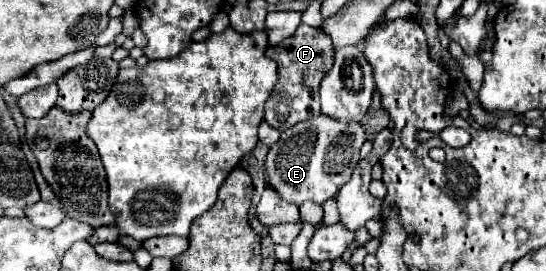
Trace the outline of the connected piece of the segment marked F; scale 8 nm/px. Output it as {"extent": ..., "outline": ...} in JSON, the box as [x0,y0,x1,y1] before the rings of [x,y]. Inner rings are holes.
{"extent":[265,24,333,130],"outline":[[[301,24],[289,40],[283,40],[277,46],[269,46],[265,56],[277,62],[279,74],[279,80],[273,86],[271,96],[265,104],[265,122],[277,130],[283,130],[291,128],[301,120],[307,120],[309,116],[321,114],[317,104],[319,82],[325,72],[333,66],[333,44],[329,44],[329,38],[319,28]]]}

